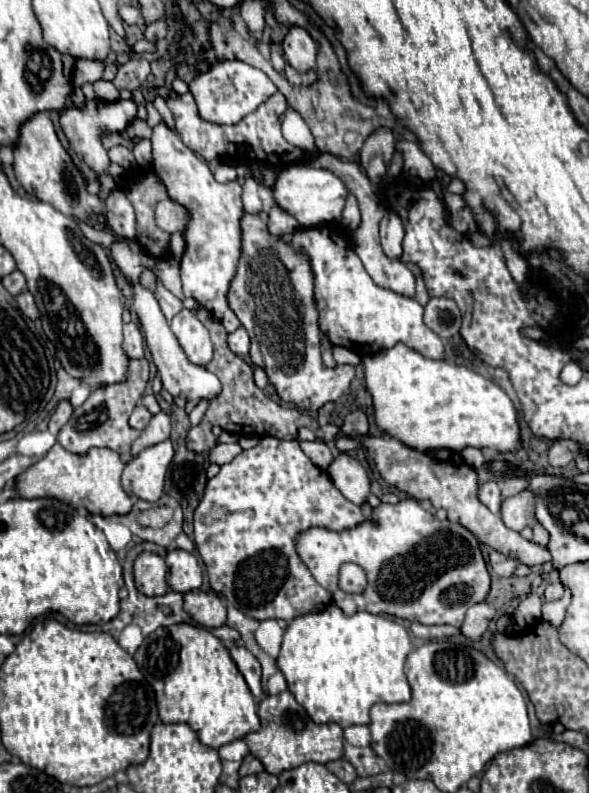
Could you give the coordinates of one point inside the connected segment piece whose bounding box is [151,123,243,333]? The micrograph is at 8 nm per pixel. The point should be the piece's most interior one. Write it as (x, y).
(212, 237)

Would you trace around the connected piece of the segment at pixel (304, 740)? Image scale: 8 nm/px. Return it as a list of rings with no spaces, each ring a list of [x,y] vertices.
[[[289,691],[261,701],[259,717],[261,717],[261,729],[243,737],[243,741],[247,741],[251,755],[263,761],[267,773],[279,775],[281,771],[299,767],[301,763],[307,761],[327,763],[343,757],[343,729],[337,723],[323,723],[323,725],[313,723],[307,711],[295,701],[295,697]]]

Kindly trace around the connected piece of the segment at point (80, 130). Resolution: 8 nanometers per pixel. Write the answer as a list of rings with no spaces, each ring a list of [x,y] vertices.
[[[131,99],[129,101],[115,101],[115,103],[87,101],[87,107],[85,109],[73,107],[73,109],[61,111],[61,127],[63,127],[63,133],[69,139],[69,143],[73,145],[75,153],[81,155],[83,161],[97,171],[99,181],[101,181],[101,193],[99,195],[103,199],[115,189],[115,181],[105,173],[107,167],[109,167],[109,157],[107,157],[105,147],[101,145],[101,137],[105,133],[119,133],[119,131],[123,131],[135,117],[137,117],[137,105]]]

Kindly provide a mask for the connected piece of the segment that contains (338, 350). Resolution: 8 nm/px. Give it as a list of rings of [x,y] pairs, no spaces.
[[[333,347],[333,357],[341,365],[343,363],[347,363],[347,365],[359,365],[361,363],[359,355],[353,353],[353,351],[349,351],[349,349],[345,349],[345,347]]]

